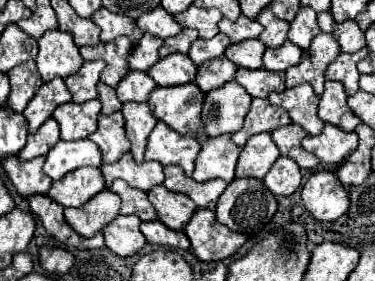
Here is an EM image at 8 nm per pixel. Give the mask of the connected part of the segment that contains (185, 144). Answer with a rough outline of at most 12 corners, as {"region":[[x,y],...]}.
{"region":[[158,122],[146,160],[178,164],[192,176],[200,142]]}

